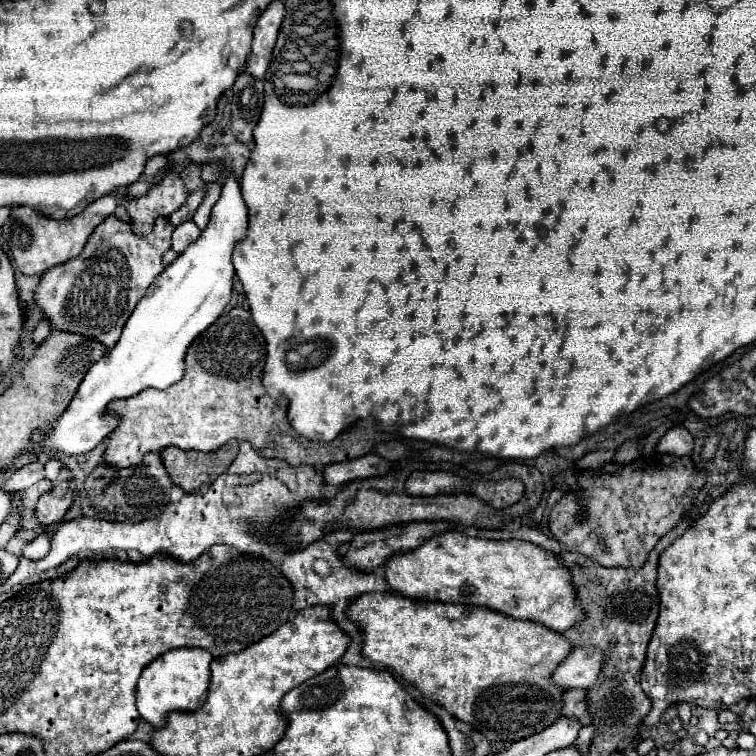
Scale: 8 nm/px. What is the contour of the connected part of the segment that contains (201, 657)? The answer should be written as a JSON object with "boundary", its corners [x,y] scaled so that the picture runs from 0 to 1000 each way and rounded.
{"boundary":[[[234,857],[224,860],[197,881],[192,881],[181,902],[181,939],[200,960],[216,960],[216,952],[224,942],[237,939],[261,939],[274,918],[276,905],[276,878],[282,868],[269,857]]]}

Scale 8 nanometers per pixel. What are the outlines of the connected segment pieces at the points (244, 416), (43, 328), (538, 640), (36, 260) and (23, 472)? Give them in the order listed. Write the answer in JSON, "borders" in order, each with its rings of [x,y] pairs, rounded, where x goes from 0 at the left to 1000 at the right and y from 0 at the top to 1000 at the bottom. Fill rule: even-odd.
{"borders":[[[[306,407],[303,413],[292,415],[284,429],[279,429],[271,439],[263,442],[247,460],[245,474],[245,495],[239,505],[231,505],[221,516],[189,516],[176,526],[149,529],[142,537],[144,548],[157,550],[155,566],[139,579],[142,595],[136,601],[139,614],[152,619],[168,619],[187,614],[189,603],[194,598],[210,598],[218,590],[234,590],[239,595],[269,595],[279,598],[295,590],[303,582],[324,582],[335,587],[337,595],[361,590],[361,585],[369,585],[374,574],[382,574],[382,558],[380,558],[380,534],[377,540],[361,529],[348,508],[345,495],[351,484],[351,447],[345,437],[332,423],[329,410],[324,407]]],[[[56,421],[42,442],[42,450],[52,455],[54,454],[69,438],[67,427],[63,422]]],[[[488,783],[478,786],[459,802],[462,820],[480,836],[478,868],[493,878],[504,878],[520,892],[549,907],[562,923],[586,934],[597,947],[615,958],[623,958],[647,981],[673,979],[684,981],[718,963],[729,960],[739,950],[745,913],[729,905],[726,894],[737,878],[755,862],[750,847],[737,836],[697,820],[668,817],[665,812],[634,802],[586,799],[586,796],[554,796],[533,791],[520,783]]],[[[147,257],[128,262],[107,283],[89,288],[89,291],[70,291],[62,286],[52,286],[52,280],[46,280],[44,275],[36,275],[36,272],[17,275],[15,286],[4,296],[4,312],[9,312],[9,317],[12,317],[12,331],[17,336],[17,347],[22,352],[22,357],[36,365],[57,362],[65,354],[99,341],[110,331],[110,325],[112,325],[118,310],[126,304],[126,299],[131,294],[136,294],[144,283],[149,283],[152,275],[155,275],[155,262]],[[36,310],[38,310],[38,323],[36,323]]],[[[41,611],[36,616],[20,622],[17,630],[1,640],[1,646],[7,646],[9,651],[15,651],[15,648],[30,648],[30,646],[44,643],[54,632],[57,632],[57,614],[54,611]]]]}

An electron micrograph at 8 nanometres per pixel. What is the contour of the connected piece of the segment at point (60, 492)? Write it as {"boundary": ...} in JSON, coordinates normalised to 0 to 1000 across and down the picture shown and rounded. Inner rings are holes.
{"boundary":[[[89,638],[70,643],[67,651],[57,653],[46,669],[46,688],[54,696],[67,696],[83,688],[86,677],[94,669],[94,648]]]}

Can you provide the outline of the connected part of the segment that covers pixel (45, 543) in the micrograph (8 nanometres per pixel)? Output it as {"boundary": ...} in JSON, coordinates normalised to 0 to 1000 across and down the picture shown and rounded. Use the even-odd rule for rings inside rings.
{"boundary":[[[57,704],[57,706],[46,709],[46,714],[41,714],[41,717],[30,725],[30,735],[38,738],[38,741],[52,741],[52,738],[57,738],[57,735],[65,730],[65,717],[67,717],[65,704]]]}

